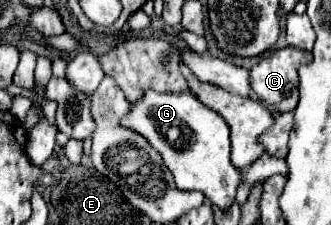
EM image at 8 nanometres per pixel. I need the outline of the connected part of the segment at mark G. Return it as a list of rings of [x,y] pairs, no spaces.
[[[144,91],[144,97],[132,103],[130,113],[120,121],[120,125],[140,133],[160,155],[164,165],[176,179],[176,187],[182,191],[202,191],[214,205],[220,209],[228,209],[236,199],[236,189],[242,181],[240,171],[230,161],[230,129],[226,121],[212,109],[208,109],[202,101],[198,101],[190,91],[184,93],[158,93],[158,91]]]

